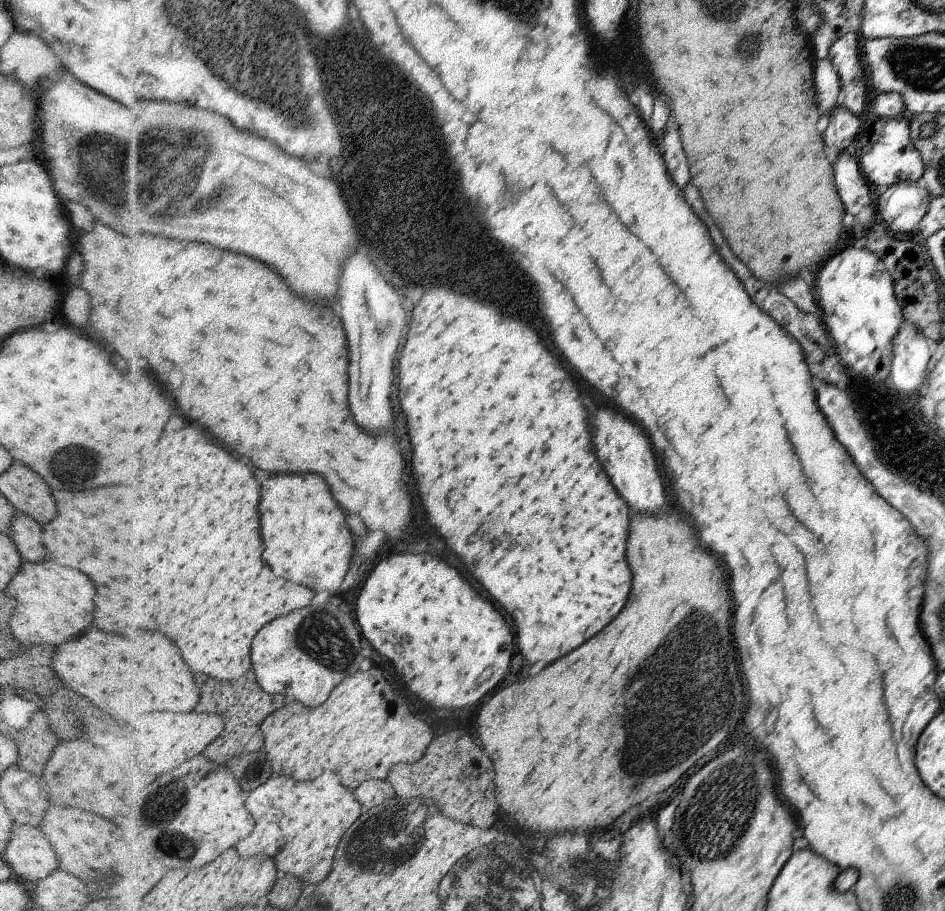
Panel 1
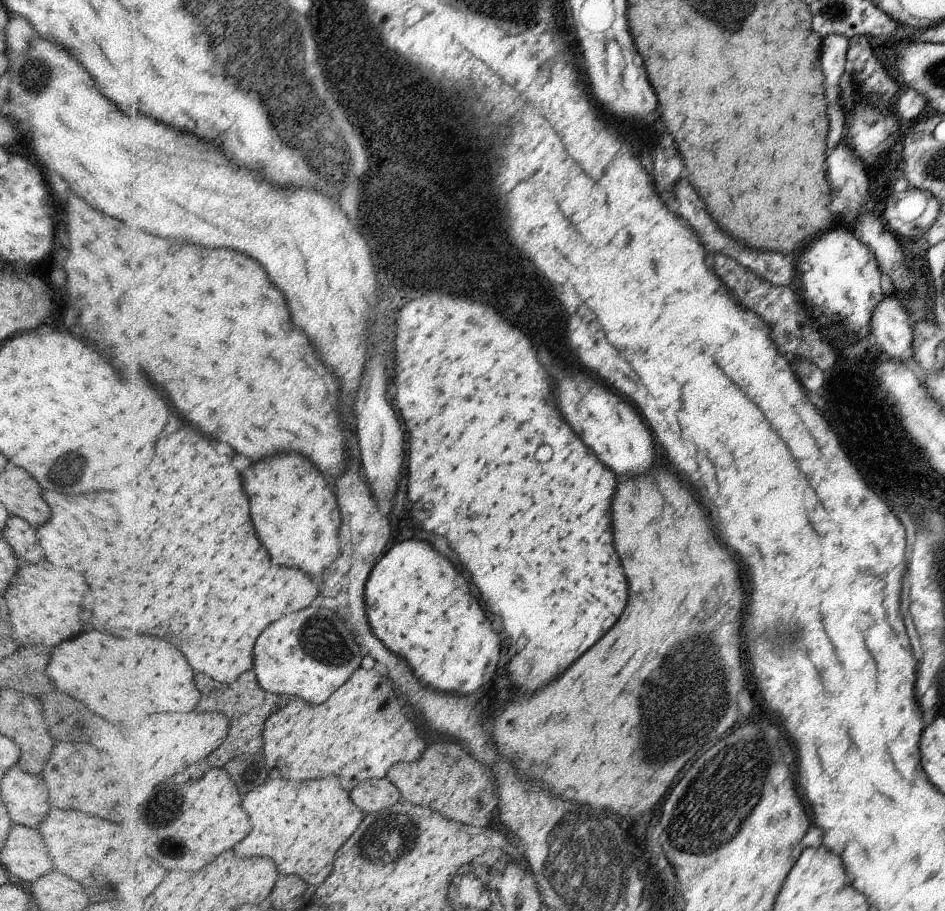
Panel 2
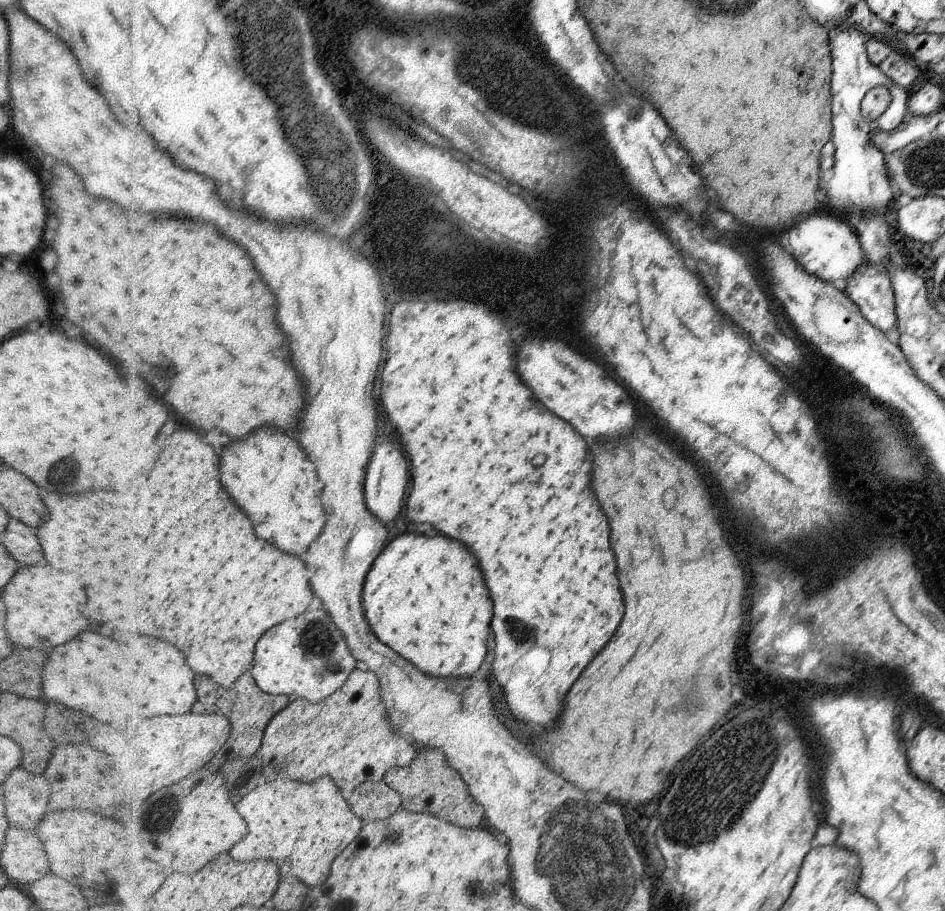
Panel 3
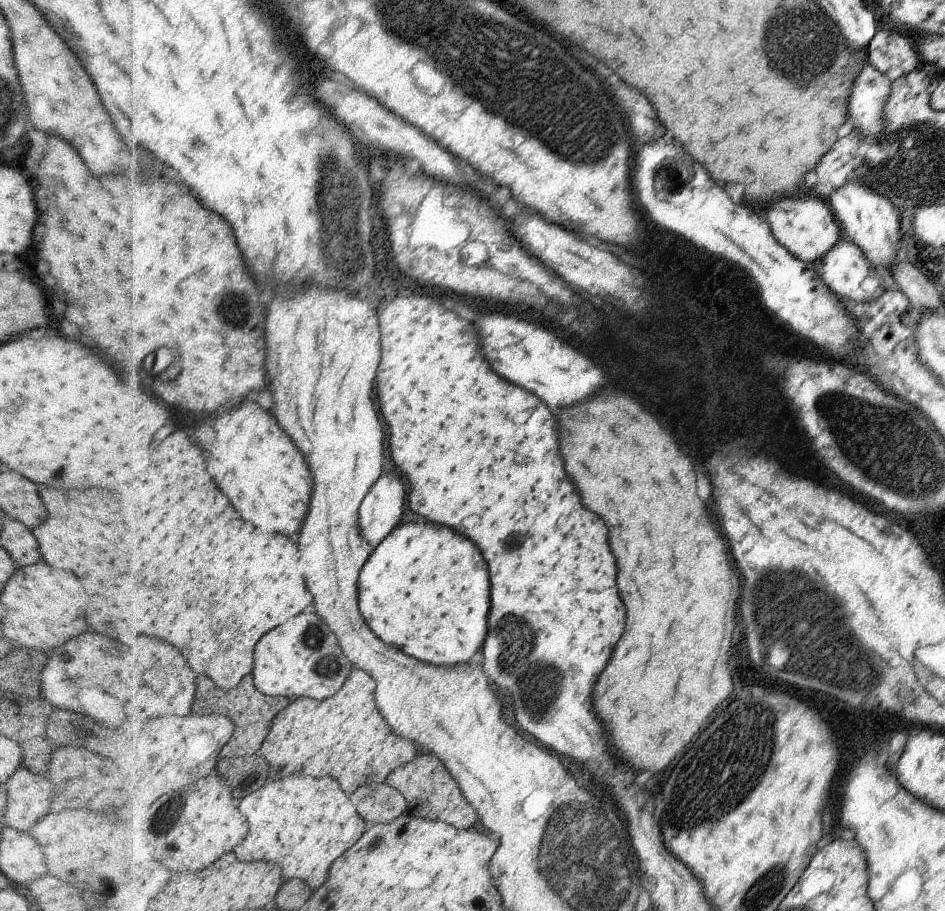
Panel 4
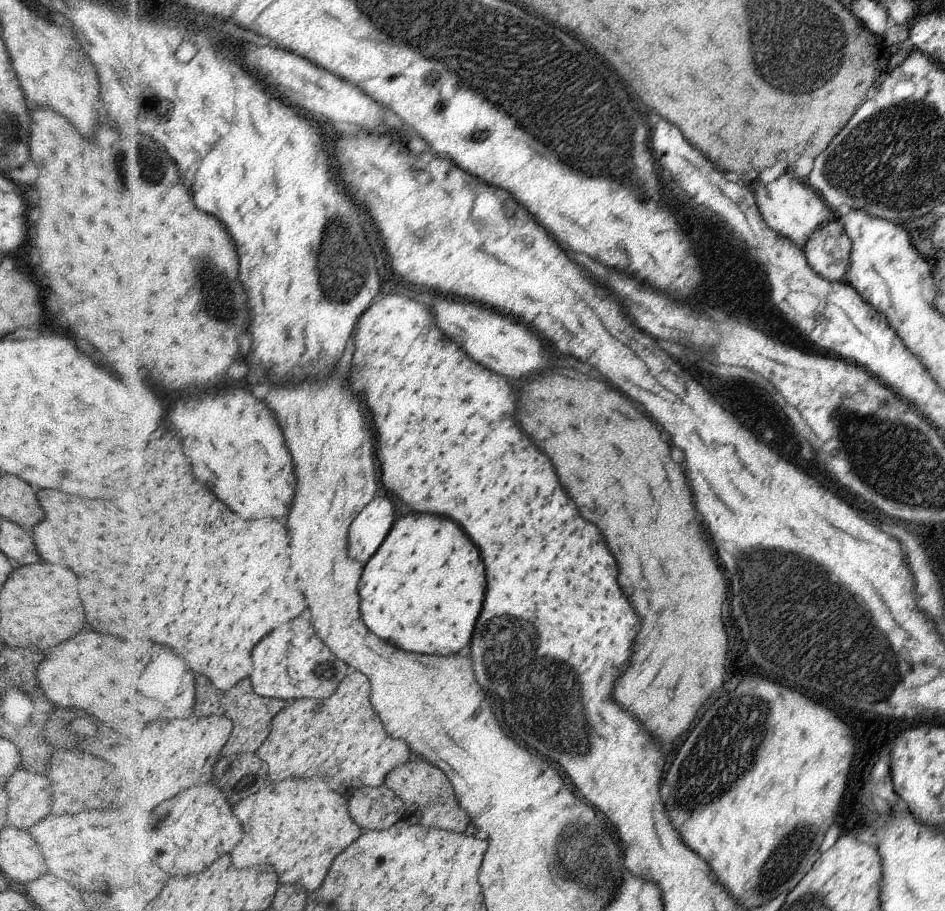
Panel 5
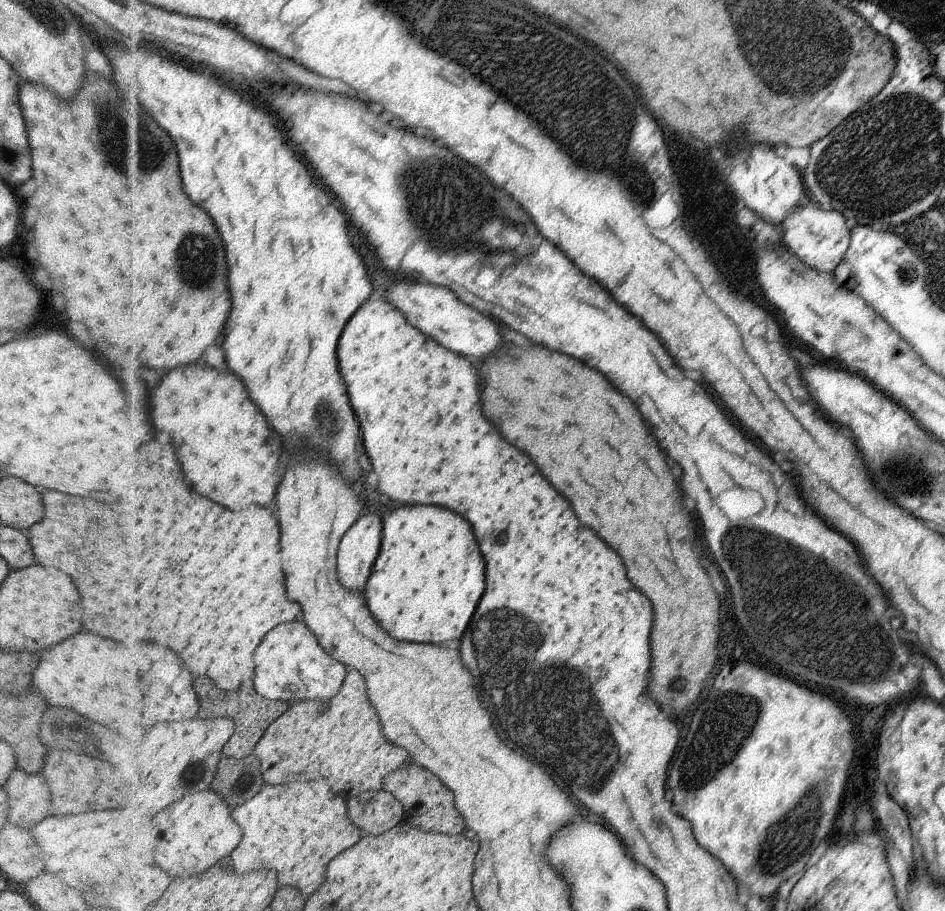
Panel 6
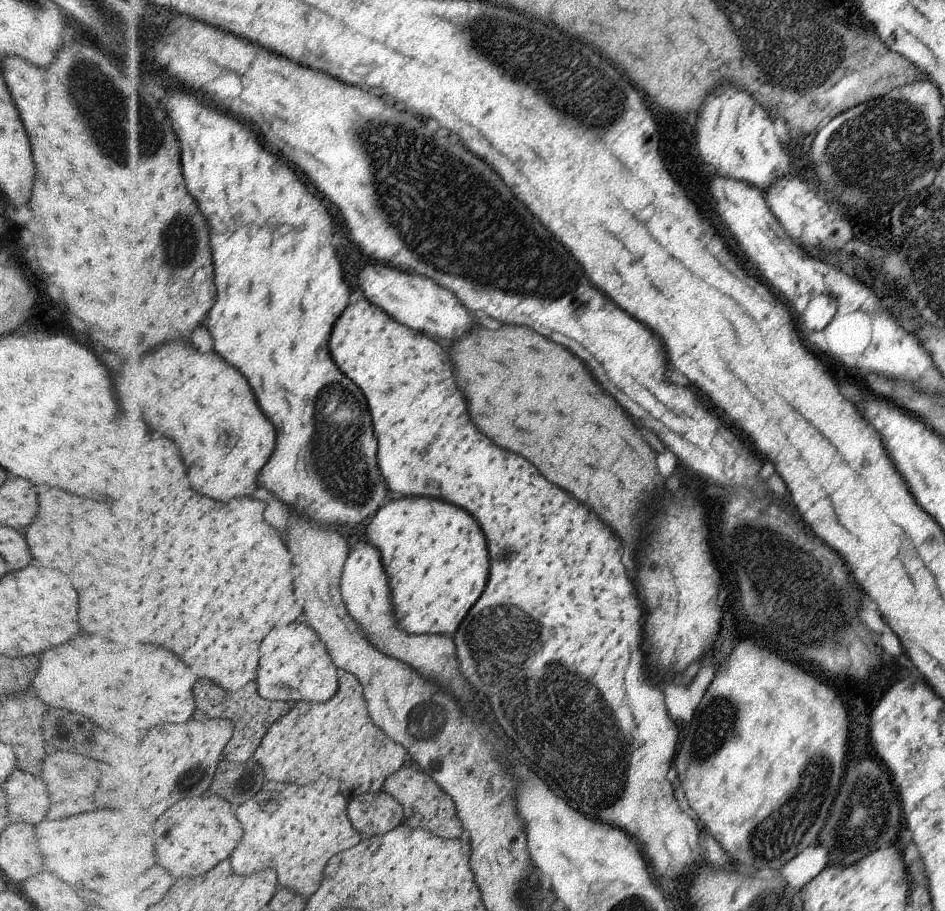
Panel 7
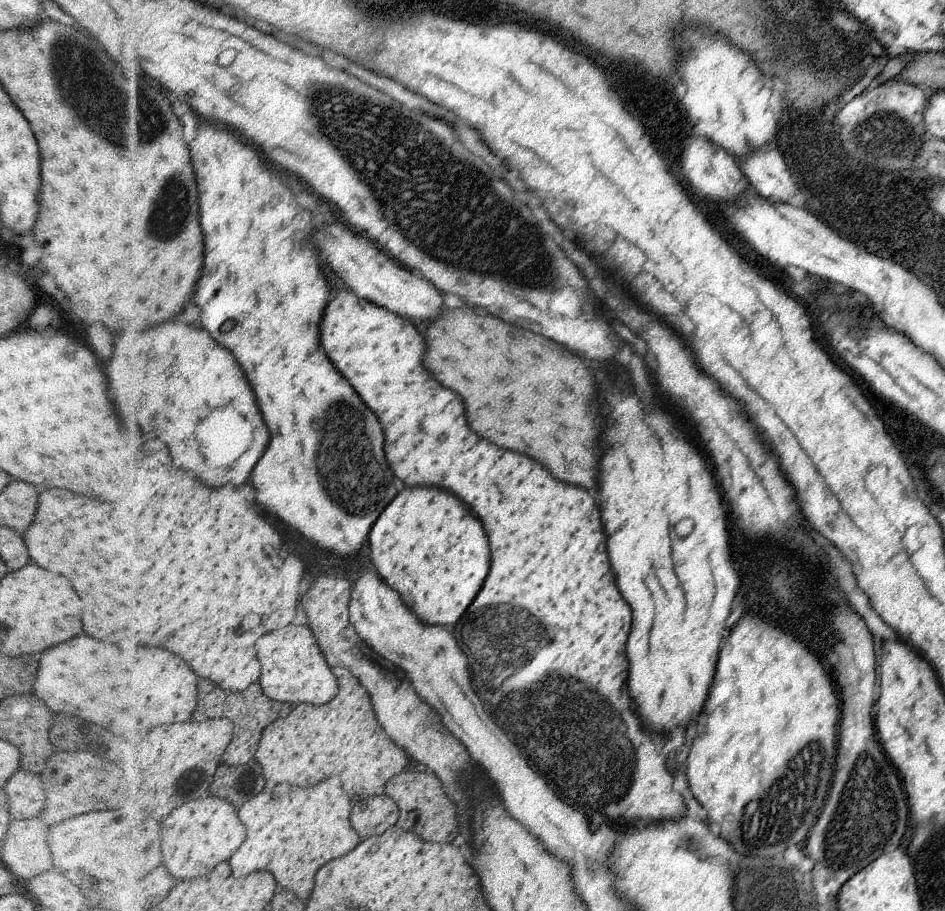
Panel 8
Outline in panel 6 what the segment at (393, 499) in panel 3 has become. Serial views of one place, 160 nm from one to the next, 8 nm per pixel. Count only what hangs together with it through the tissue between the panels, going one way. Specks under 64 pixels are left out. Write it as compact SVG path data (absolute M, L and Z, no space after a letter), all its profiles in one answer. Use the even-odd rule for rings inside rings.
M376 514L364 516L356 528L348 532L344 548L340 550L340 580L344 580L346 588L356 592L368 588L376 556L382 550L382 538L382 517Z

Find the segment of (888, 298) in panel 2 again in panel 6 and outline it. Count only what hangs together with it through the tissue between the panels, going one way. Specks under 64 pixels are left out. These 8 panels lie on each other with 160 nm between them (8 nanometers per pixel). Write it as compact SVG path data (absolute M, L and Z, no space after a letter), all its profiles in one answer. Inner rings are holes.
M810 198L810 201L796 207L780 224L784 244L796 256L800 257L810 268L818 272L834 270L849 247L851 231L846 226L846 219L836 209L825 208Z

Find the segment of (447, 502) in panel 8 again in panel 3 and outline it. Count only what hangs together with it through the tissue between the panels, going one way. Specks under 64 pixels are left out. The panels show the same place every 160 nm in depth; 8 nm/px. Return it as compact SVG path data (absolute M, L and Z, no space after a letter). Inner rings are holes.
M408 532L388 540L387 545L388 548L383 548L384 556L376 560L376 568L371 570L372 576L368 575L365 587L365 609L376 636L430 676L474 674L486 658L492 620L492 598L476 556L462 542L442 534L424 536Z

